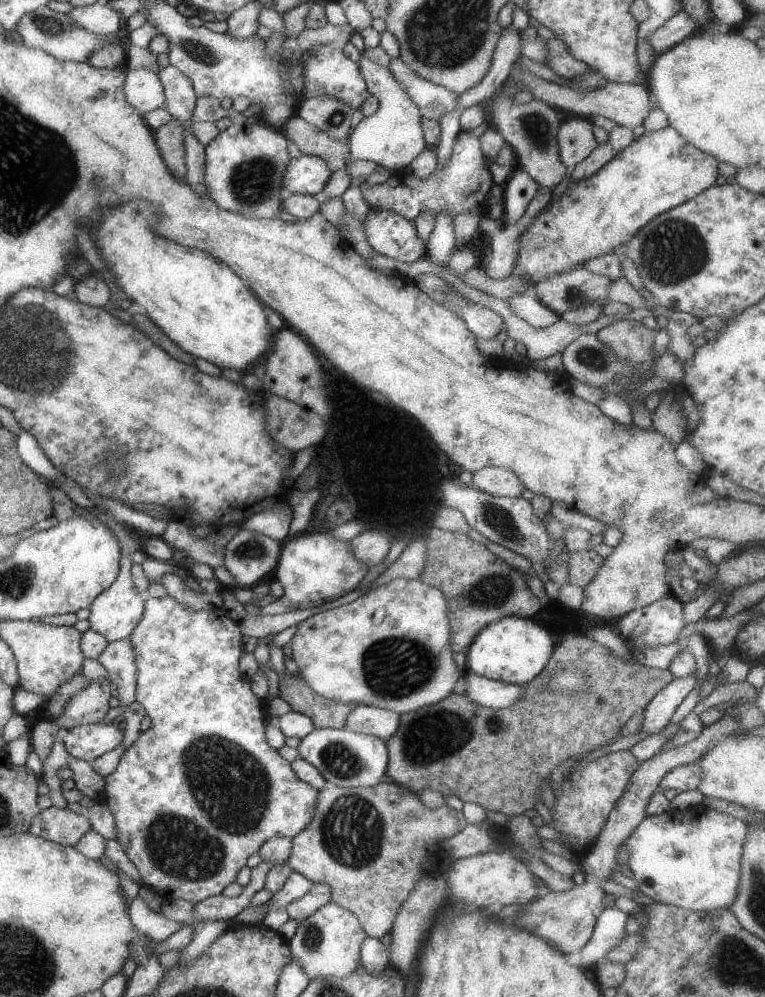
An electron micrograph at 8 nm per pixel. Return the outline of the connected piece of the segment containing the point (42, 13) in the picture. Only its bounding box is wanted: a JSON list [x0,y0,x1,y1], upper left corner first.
[15,6,120,63]

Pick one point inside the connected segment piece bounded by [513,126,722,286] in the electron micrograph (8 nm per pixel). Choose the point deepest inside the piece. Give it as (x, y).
(660, 170)

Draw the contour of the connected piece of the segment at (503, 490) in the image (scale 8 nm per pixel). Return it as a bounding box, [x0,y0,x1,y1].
[473,467,525,497]

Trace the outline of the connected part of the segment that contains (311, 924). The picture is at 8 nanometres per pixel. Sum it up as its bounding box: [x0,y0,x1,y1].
[288,902,366,980]

